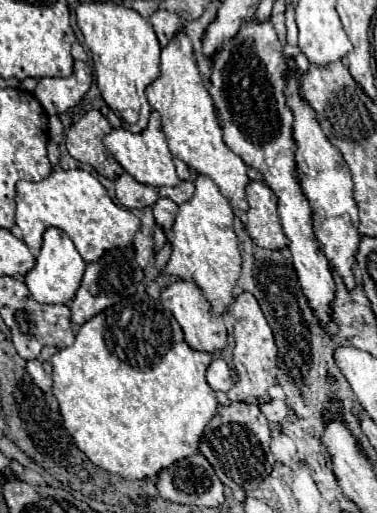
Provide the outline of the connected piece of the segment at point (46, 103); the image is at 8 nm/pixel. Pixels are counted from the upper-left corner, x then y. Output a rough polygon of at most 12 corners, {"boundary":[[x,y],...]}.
{"boundary":[[75,61],[69,77],[39,79],[33,95],[49,115],[77,105],[93,81]]}

